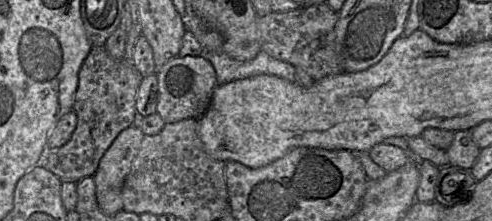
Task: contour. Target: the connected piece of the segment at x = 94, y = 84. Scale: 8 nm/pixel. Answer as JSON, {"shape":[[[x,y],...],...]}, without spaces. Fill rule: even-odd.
{"shape":[[[92,46],[78,73],[72,109],[77,116],[76,128],[67,143],[45,152],[42,165],[62,182],[78,183],[85,177],[92,177],[118,134],[133,126],[137,112],[136,96],[142,78],[133,62],[113,58],[105,46]]]}

